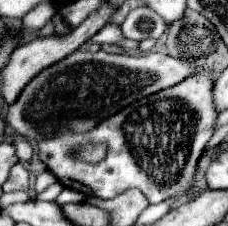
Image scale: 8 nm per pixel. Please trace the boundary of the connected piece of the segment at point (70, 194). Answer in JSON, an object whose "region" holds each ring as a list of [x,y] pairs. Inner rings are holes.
{"region":[[[67,187],[57,197],[57,203],[61,203],[61,205],[65,205],[65,203],[79,203],[79,201],[85,201],[85,195],[75,191],[75,189],[67,189]]]}

